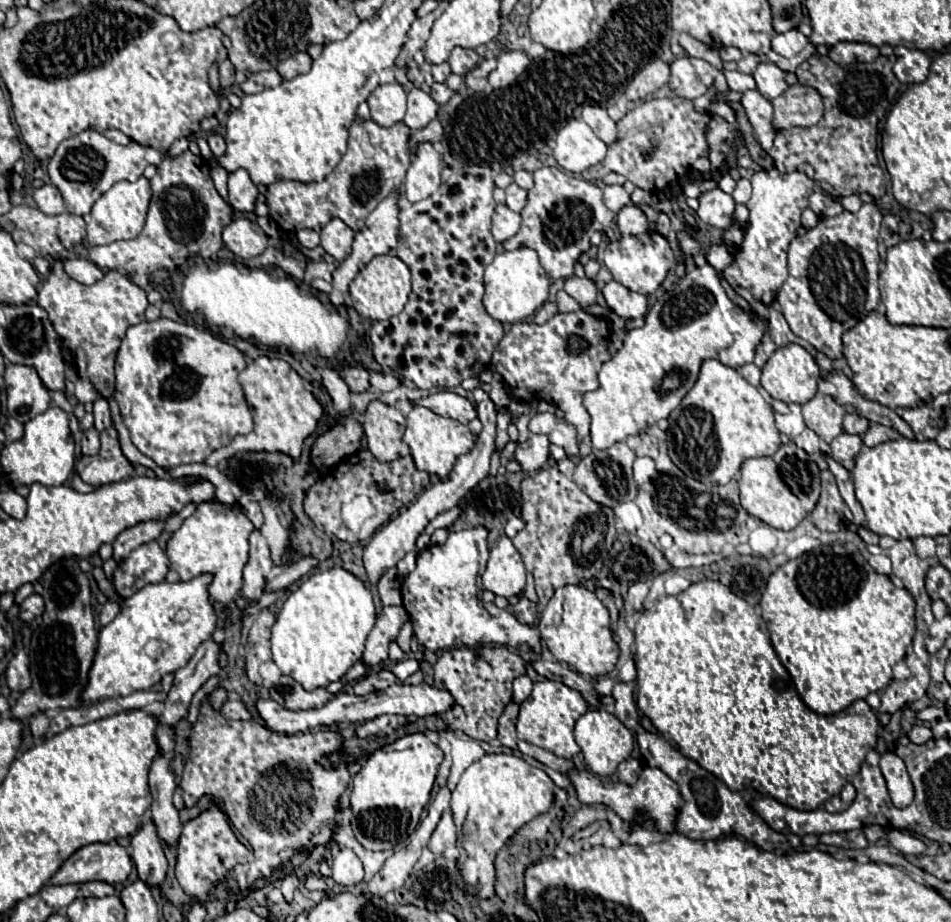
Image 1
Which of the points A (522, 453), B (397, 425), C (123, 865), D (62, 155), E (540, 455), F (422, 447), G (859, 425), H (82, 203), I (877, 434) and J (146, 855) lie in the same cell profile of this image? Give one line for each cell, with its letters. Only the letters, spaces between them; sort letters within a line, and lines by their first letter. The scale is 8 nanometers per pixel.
A E
B
C
D H
F
G
I
J

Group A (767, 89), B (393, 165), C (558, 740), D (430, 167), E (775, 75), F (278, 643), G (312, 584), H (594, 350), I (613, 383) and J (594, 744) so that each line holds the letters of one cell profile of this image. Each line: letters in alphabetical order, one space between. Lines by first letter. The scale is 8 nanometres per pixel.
A E
B
C
D
F G
H
I
J

